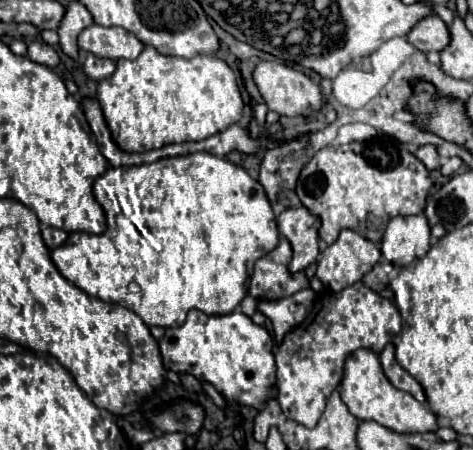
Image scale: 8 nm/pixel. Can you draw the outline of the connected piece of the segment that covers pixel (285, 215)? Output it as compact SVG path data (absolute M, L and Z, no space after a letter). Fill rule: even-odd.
M304 206L298 208L298 210L288 208L288 210L284 210L284 212L278 216L278 230L280 230L282 236L288 238L290 246L292 246L292 260L290 260L290 264L288 264L288 270L290 270L292 274L302 272L302 270L306 270L310 264L316 262L316 258L318 258L318 230L316 230L316 228L318 228L318 226L320 226L320 220L318 220L316 216L312 216Z

